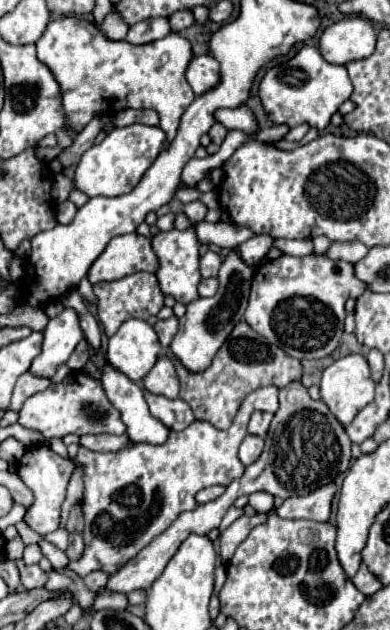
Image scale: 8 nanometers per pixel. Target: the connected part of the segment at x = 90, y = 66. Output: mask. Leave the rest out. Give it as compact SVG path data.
M61 17L61 19L51 21L47 25L45 33L39 37L39 41L37 41L37 57L39 57L39 61L43 61L53 71L55 79L59 81L67 121L77 133L83 131L83 127L95 115L107 113L107 109L111 109L111 113L115 113L115 111L119 111L123 107L155 109L159 113L159 127L165 131L167 143L171 143L173 137L177 135L179 117L183 115L183 111L195 99L195 93L193 93L191 85L185 79L185 71L187 71L187 67L189 67L189 63L193 59L191 43L187 39L183 39L181 35L177 35L177 33L169 33L161 41L153 41L149 45L129 45L127 41L109 41L101 33L101 29L91 21L77 19L77 17Z

